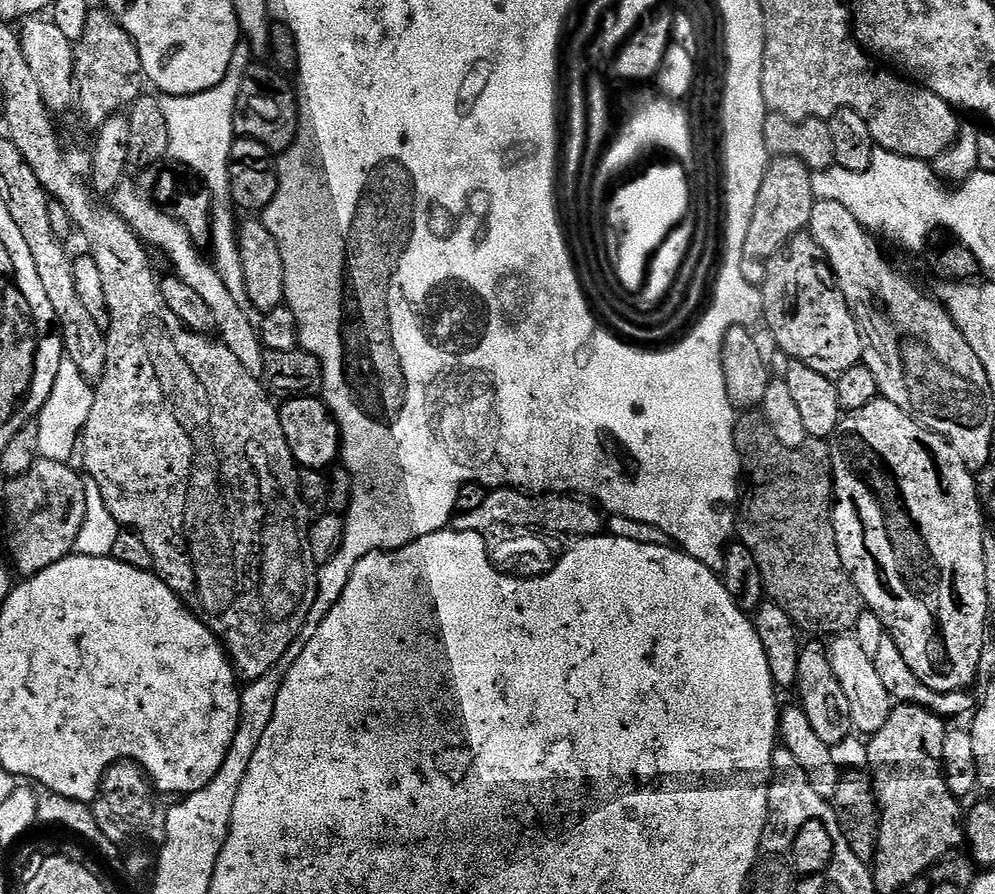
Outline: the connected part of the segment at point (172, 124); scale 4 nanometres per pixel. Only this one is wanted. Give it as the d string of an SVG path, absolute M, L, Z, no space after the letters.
M233 70L226 74L221 84L210 90L193 96L164 96L160 102L162 112L166 114L166 130L172 132L175 163L195 173L217 201L227 201L232 191L228 181L228 159L236 136L236 103L245 79L245 73Z

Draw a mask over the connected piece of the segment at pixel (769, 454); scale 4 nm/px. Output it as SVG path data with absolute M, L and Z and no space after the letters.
M752 410L737 419L736 449L740 452L747 487L748 484L752 487L746 492L748 509L745 512L743 509L742 527L738 536L758 558L767 595L788 611L801 633L821 632L827 638L851 633L859 622L860 615L866 611L866 605L855 579L846 567L844 557L840 554L840 543L836 540L834 473L829 441L812 438L801 448L782 446L782 442L778 442L778 438L772 433L772 425L759 411Z

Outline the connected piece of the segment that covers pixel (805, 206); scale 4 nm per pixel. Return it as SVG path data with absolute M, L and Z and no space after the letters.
M790 156L773 159L769 163L750 226L749 249L761 248L768 254L775 253L783 249L793 236L803 233L811 225L812 211L817 201L812 189L812 173L813 169Z

